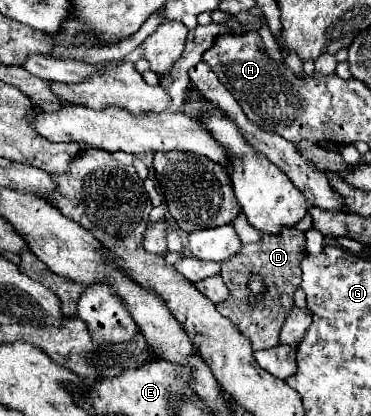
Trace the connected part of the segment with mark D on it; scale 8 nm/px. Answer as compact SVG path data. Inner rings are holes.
M283 229L279 235L263 235L259 243L243 245L239 255L221 263L221 277L229 289L229 297L215 307L223 317L233 321L233 325L239 329L241 335L245 335L251 341L253 351L271 349L279 345L279 329L285 323L285 317L293 305L293 293L301 283L299 263L303 257L301 253L303 249L305 249L305 235L297 229ZM251 273L261 275L265 285L265 293L253 303L249 303L249 287L247 287L249 283L247 279Z

